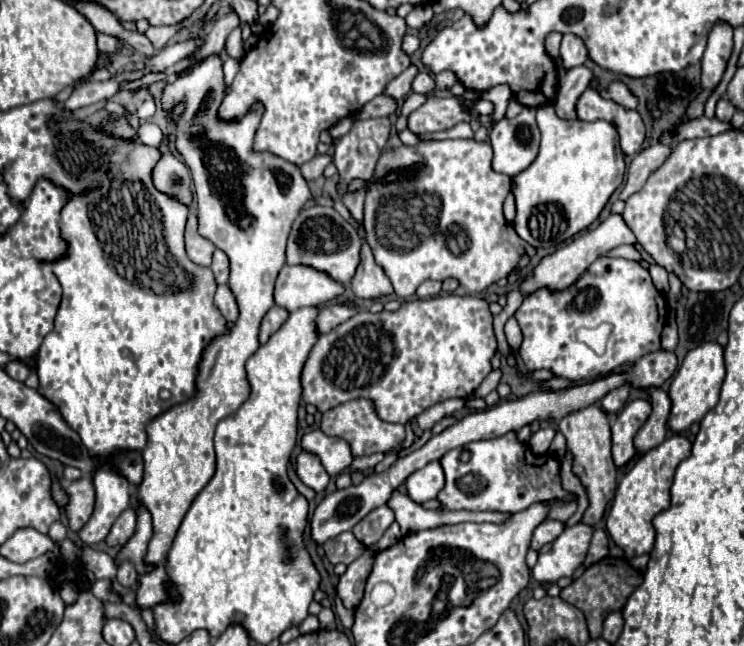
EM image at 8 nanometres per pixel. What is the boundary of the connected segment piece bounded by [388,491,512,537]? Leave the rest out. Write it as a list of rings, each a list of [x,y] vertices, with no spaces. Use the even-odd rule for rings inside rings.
[[[394,491],[390,497],[388,505],[392,507],[396,521],[400,523],[402,537],[422,531],[422,529],[432,529],[440,525],[454,525],[462,521],[474,521],[474,523],[506,523],[512,515],[510,513],[498,513],[498,511],[482,511],[482,513],[472,513],[472,511],[428,511],[422,509],[422,505],[414,503],[406,493]]]

